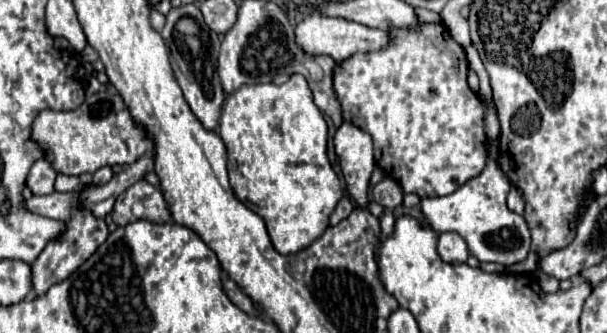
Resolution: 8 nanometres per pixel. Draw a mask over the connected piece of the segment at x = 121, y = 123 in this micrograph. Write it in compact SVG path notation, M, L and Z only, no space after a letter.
M115 89L87 97L75 111L61 113L47 109L39 113L33 123L33 139L49 151L47 159L53 163L55 171L65 175L95 173L105 165L131 165L153 151L149 133L133 121L123 97Z

